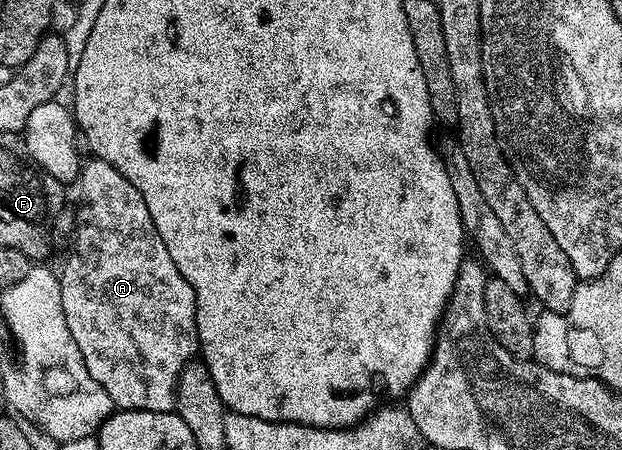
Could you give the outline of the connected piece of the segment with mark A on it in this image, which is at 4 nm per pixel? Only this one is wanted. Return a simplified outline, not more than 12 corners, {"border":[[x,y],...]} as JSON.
{"border":[[80,168],[66,328],[113,407],[166,414],[194,288],[142,192]]}

